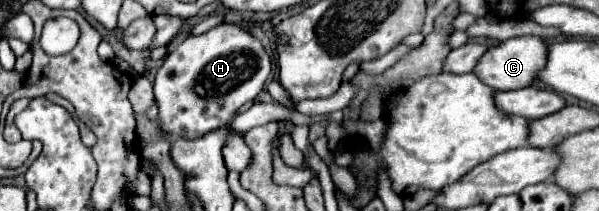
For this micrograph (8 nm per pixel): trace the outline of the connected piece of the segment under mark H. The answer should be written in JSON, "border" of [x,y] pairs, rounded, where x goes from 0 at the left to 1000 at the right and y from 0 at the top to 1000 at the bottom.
{"border":[[[371,104],[334,171],[314,171],[260,341],[257,455],[270,616],[324,654],[384,588],[391,531],[431,455],[451,341],[454,284],[437,199],[397,114]]]}

